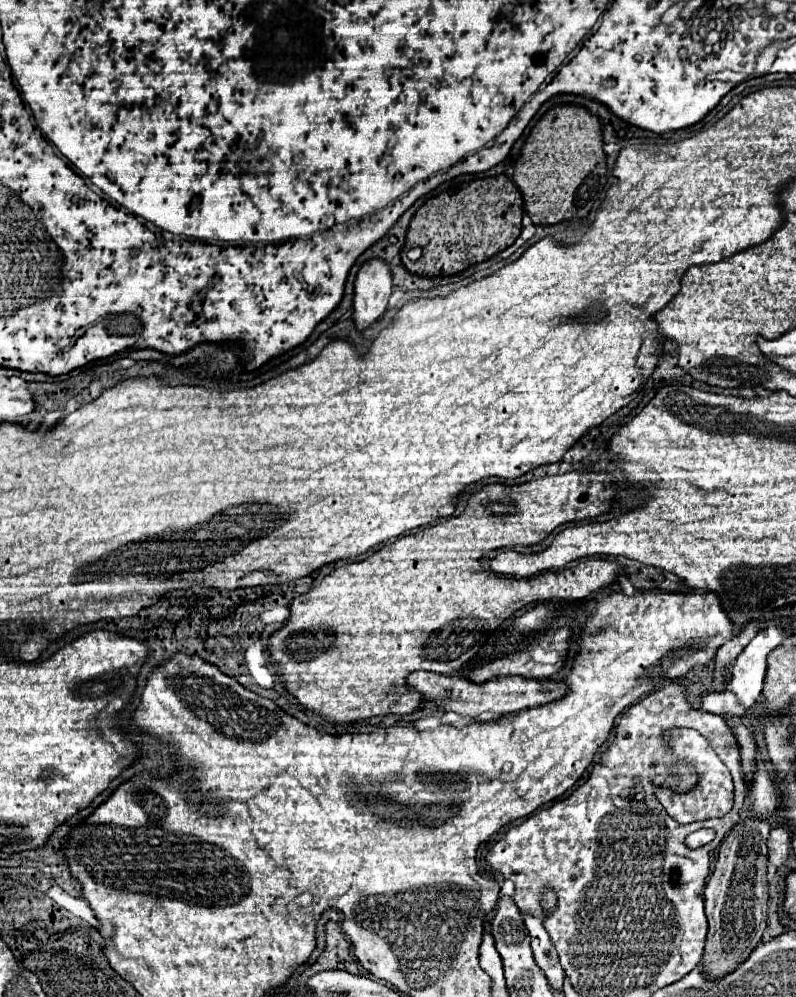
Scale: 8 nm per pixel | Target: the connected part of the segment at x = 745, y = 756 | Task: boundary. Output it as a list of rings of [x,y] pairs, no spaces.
[[[729,716],[727,718],[729,726],[733,728],[733,732],[737,734],[737,742],[741,746],[741,760],[743,760],[743,772],[745,778],[749,782],[751,774],[753,774],[753,762],[755,762],[755,740],[751,736],[751,732],[741,724],[741,720],[737,716]]]

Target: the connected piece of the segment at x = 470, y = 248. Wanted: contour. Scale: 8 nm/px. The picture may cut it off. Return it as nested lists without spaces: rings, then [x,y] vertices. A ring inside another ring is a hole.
[[[507,174],[491,178],[475,178],[467,184],[461,184],[461,188],[455,194],[443,192],[429,198],[415,212],[407,230],[407,242],[403,246],[401,260],[409,272],[415,272],[417,264],[423,276],[455,274],[511,246],[521,234],[521,220],[523,220],[523,198],[519,188],[511,182]],[[415,246],[419,246],[423,254],[419,260],[413,262],[407,258],[407,252]]]

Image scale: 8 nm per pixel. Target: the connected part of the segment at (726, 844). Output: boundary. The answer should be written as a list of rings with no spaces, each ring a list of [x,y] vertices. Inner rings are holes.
[[[745,818],[735,830],[737,834],[729,834],[721,842],[715,870],[703,892],[709,934],[701,964],[709,978],[721,978],[735,970],[759,944],[767,920],[767,838],[771,826],[757,818]]]

